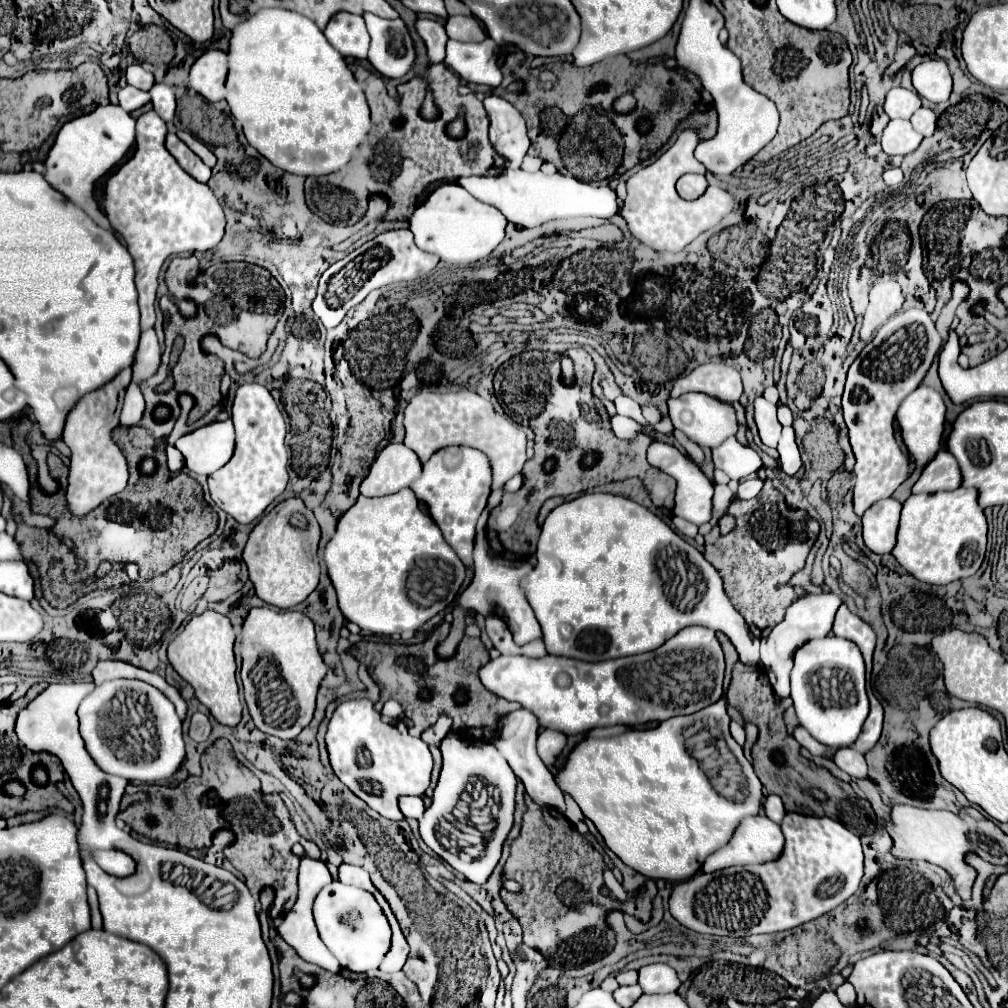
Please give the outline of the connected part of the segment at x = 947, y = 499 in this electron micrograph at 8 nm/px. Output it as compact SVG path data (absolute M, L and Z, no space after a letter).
M961 486L953 492L909 496L903 504L897 544L891 554L917 580L941 586L973 576L985 560L985 548L987 520L977 504L977 490Z

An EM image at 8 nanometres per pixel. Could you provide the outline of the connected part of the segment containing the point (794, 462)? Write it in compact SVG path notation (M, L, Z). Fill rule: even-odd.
M785 428L777 450L779 450L781 470L789 476L795 476L799 472L799 468L803 466L803 462L801 462L801 454L799 454L799 448L797 448L797 442L795 442L793 428Z

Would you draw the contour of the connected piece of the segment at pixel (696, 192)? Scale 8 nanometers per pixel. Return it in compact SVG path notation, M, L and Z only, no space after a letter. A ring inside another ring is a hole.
M685 174L677 182L677 192L685 200L695 200L695 198L705 194L707 186L709 184L707 184L705 176L701 176L701 174Z

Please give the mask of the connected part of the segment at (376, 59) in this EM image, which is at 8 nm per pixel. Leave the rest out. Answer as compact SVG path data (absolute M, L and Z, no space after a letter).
M365 12L363 20L371 34L369 62L373 68L387 78L405 76L415 60L415 50L403 20L385 20L371 12Z

